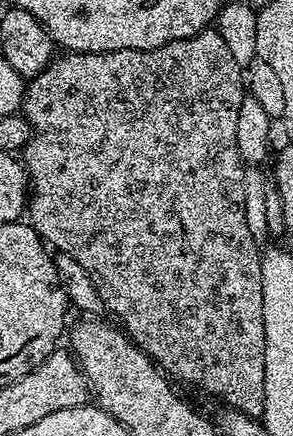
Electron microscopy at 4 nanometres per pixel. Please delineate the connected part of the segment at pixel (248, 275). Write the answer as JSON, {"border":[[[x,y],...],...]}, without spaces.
{"border":[[[207,28],[201,34],[192,35],[191,38],[169,42],[160,48],[152,48],[151,50],[109,50],[99,54],[66,52],[63,55],[63,58],[61,56],[55,57],[49,62],[45,70],[41,70],[35,78],[27,81],[26,97],[22,100],[21,113],[26,115],[32,131],[28,144],[23,146],[20,151],[20,158],[28,175],[29,225],[33,226],[57,253],[72,256],[72,260],[76,260],[76,264],[80,264],[80,268],[84,268],[84,272],[88,272],[88,276],[92,276],[92,284],[96,284],[96,292],[100,292],[103,307],[107,311],[111,310],[119,318],[117,321],[130,341],[135,342],[171,379],[177,380],[179,378],[180,381],[187,382],[188,385],[195,386],[196,389],[203,390],[206,394],[215,394],[227,407],[238,410],[241,414],[249,414],[252,418],[261,419],[262,409],[264,408],[264,348],[266,347],[264,296],[262,295],[262,255],[259,239],[254,238],[252,232],[248,232],[248,216],[244,216],[244,176],[246,170],[240,156],[240,148],[236,148],[236,119],[238,113],[240,113],[240,104],[244,97],[243,67],[236,64],[236,56],[232,56],[228,44],[224,44],[224,40],[219,36],[217,29],[214,28]]]}

